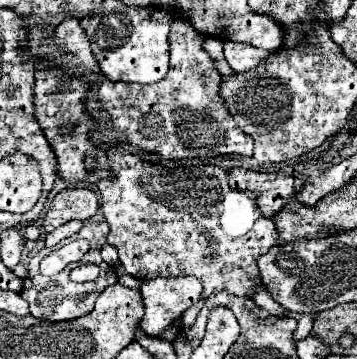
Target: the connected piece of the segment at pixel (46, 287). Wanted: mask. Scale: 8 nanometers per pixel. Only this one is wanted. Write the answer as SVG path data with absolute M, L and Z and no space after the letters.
M91 219L91 231L97 227L97 235L91 235L91 249L89 253L83 257L83 259L89 259L89 263L95 263L101 267L101 275L97 281L93 283L73 283L69 279L69 271L73 269L73 265L65 267L59 275L53 275L53 277L45 277L39 273L39 257L33 257L29 261L29 275L25 277L23 281L23 289L21 289L21 297L29 303L29 309L31 309L31 315L37 317L37 319L49 319L49 321L67 321L67 319L77 319L77 317L83 317L87 315L93 305L95 305L97 295L107 287L107 285L113 285L115 283L115 275L113 273L113 267L107 265L103 259L101 259L101 245L105 243L105 233L101 231L105 225L97 219Z

